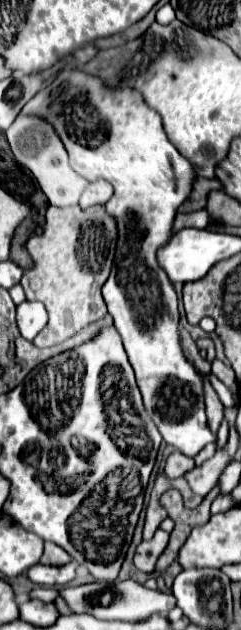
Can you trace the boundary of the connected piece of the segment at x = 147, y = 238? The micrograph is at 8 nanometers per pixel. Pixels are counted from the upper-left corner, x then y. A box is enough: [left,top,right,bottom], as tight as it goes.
[21,68,217,458]

